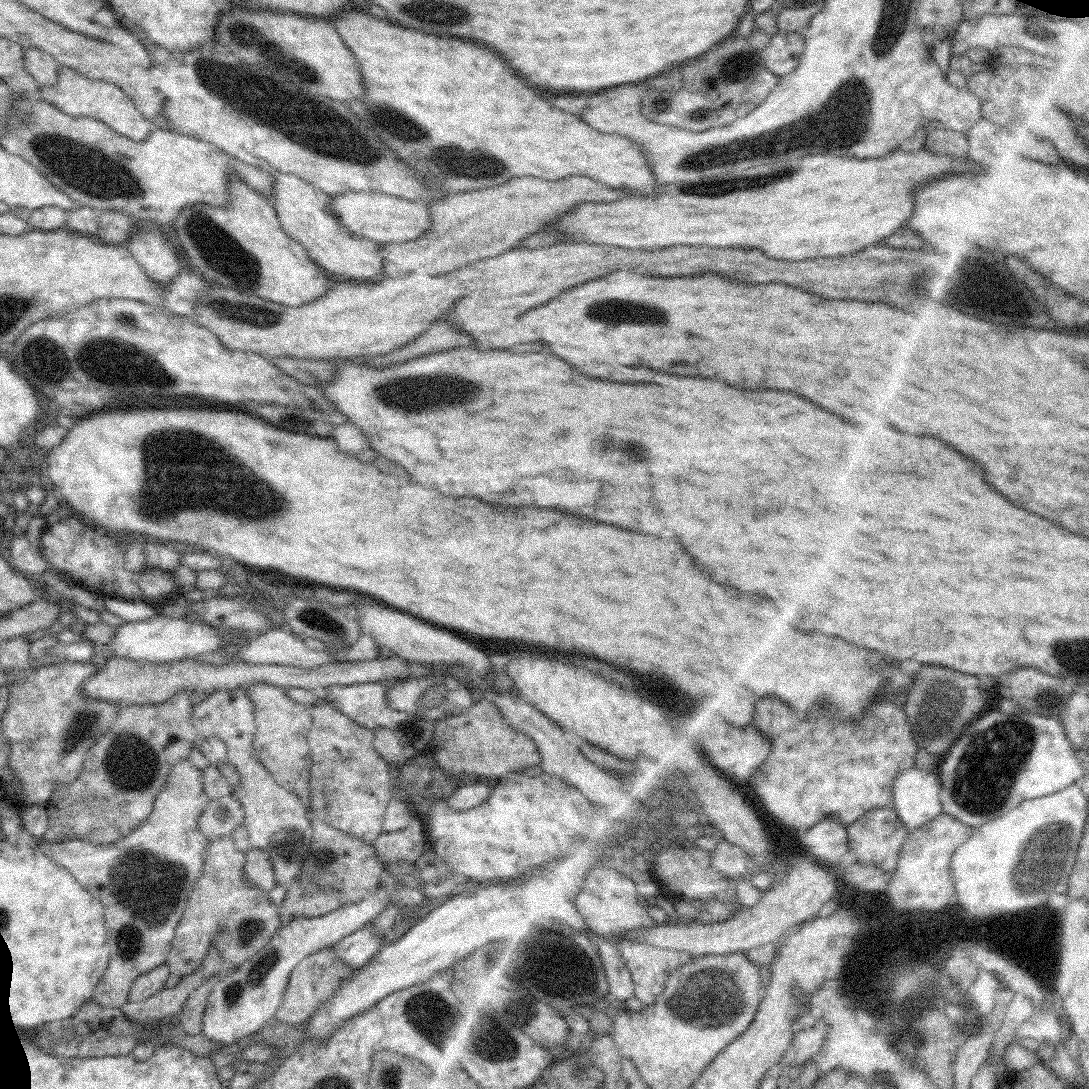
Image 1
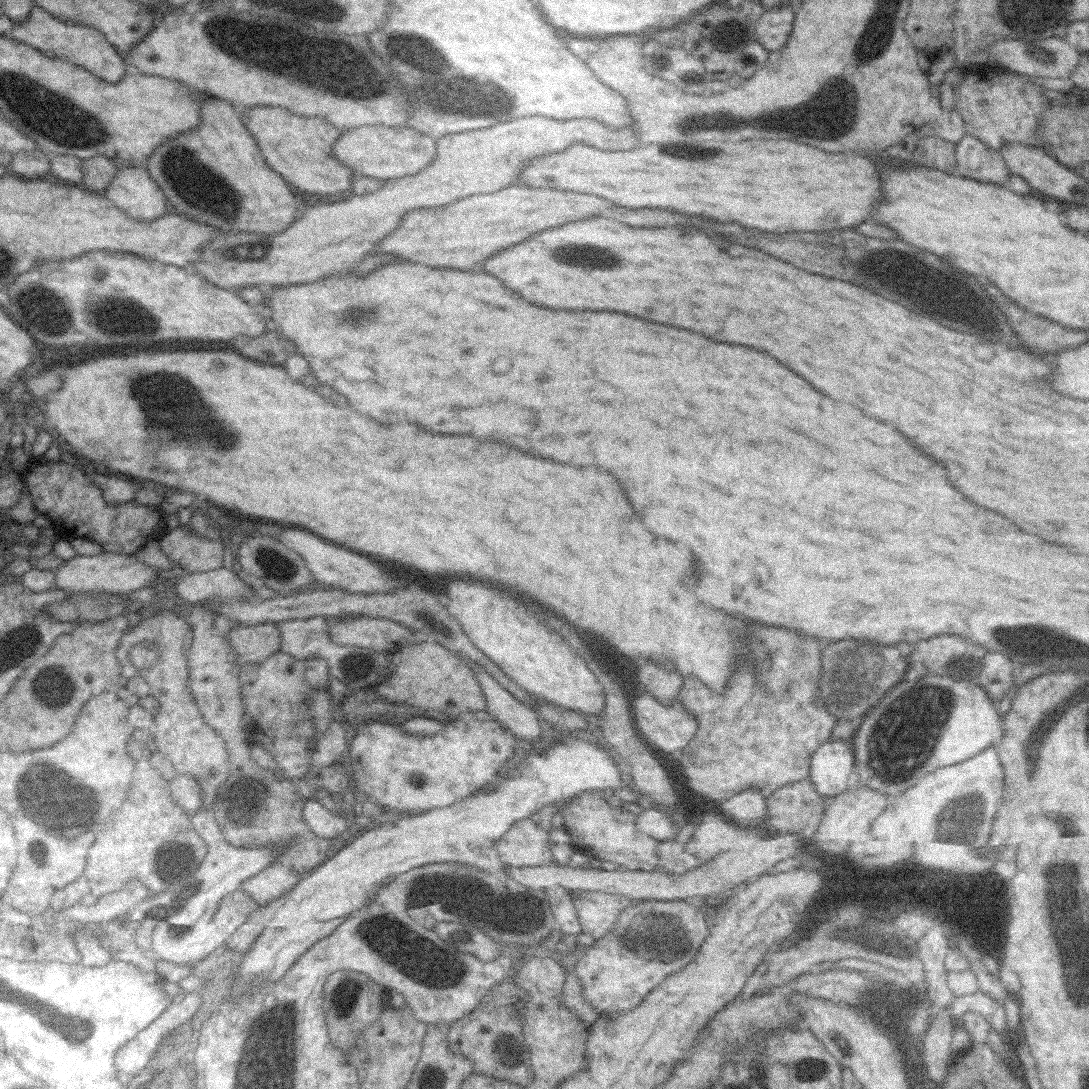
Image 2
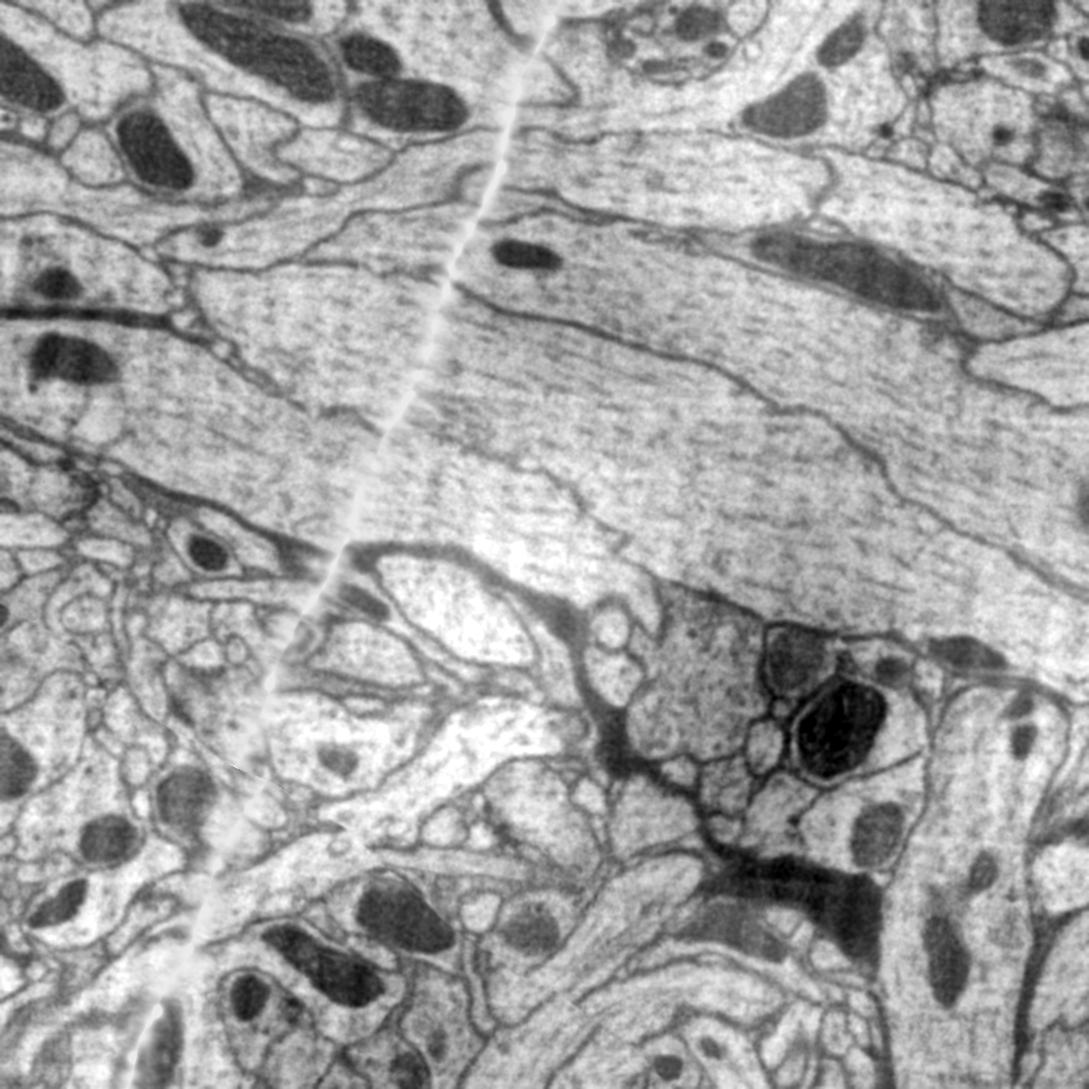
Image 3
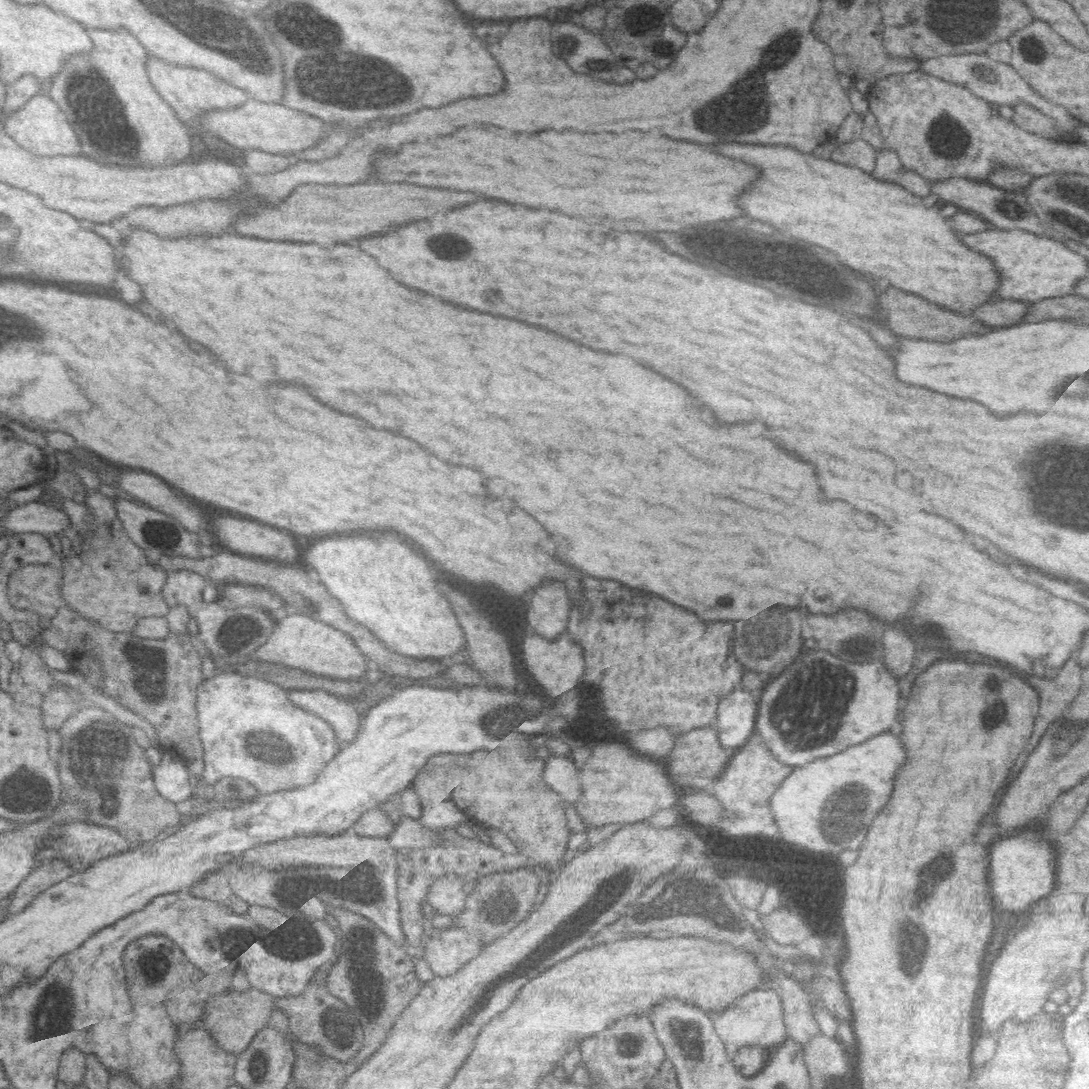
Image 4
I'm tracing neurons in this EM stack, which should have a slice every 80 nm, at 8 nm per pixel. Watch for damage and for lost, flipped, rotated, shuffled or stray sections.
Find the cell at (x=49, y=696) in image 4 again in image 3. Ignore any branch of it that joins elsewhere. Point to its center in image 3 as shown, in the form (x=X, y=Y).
(x=137, y=768)

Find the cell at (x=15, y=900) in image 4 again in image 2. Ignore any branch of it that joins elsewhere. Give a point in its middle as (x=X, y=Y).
(x=234, y=910)

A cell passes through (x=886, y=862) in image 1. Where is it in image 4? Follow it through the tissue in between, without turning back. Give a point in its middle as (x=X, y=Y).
(x=697, y=762)

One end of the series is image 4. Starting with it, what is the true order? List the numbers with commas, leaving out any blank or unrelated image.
4, 3, 2, 1

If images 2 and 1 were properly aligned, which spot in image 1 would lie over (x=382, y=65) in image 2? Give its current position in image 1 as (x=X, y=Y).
(x=351, y=128)

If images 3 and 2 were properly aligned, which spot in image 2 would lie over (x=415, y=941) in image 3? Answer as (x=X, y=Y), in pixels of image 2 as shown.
(x=506, y=924)

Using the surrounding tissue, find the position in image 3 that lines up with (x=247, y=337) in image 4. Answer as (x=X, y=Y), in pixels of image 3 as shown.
(x=299, y=361)

